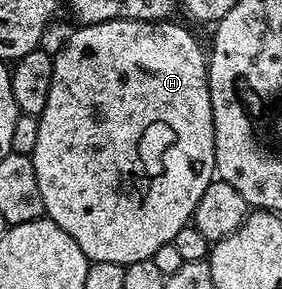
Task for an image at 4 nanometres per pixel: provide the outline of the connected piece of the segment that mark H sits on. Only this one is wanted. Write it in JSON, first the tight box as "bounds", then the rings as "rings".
{"bounds":[32,18,215,266],"rings":[[[116,18],[110,22],[100,22],[99,24],[91,24],[90,26],[78,25],[77,31],[70,36],[65,42],[65,47],[61,51],[56,51],[53,60],[53,71],[51,72],[51,92],[47,92],[47,104],[43,108],[43,112],[37,119],[39,124],[39,137],[35,144],[35,152],[32,154],[33,167],[35,168],[35,180],[39,180],[39,193],[43,196],[43,204],[45,205],[45,214],[55,224],[59,224],[59,228],[63,228],[63,232],[67,232],[67,236],[71,236],[71,240],[75,240],[75,244],[79,244],[79,248],[83,248],[83,252],[89,257],[90,262],[102,262],[103,260],[111,260],[120,266],[130,266],[135,264],[135,260],[147,260],[153,258],[155,252],[173,240],[175,232],[179,232],[179,228],[190,225],[195,208],[199,204],[199,196],[203,196],[203,192],[207,192],[207,188],[215,181],[215,128],[213,127],[213,109],[211,108],[211,96],[209,95],[209,71],[207,69],[206,51],[201,51],[201,46],[184,30],[181,26],[176,26],[173,20],[162,20],[159,22],[140,22],[134,18]]]}

